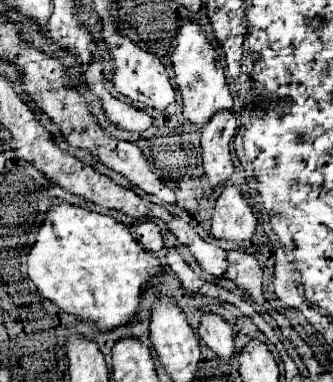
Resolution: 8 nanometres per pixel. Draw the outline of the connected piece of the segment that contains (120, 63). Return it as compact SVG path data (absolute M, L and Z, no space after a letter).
M107 18L103 20L103 38L109 42L111 54L113 54L113 60L115 60L115 68L113 68L115 90L119 94L127 96L129 100L143 102L147 108L165 110L175 100L175 89L171 80L169 80L167 68L159 60L159 56L155 56L151 52L145 52L129 36L121 34L121 30L115 26L115 20L107 20Z

